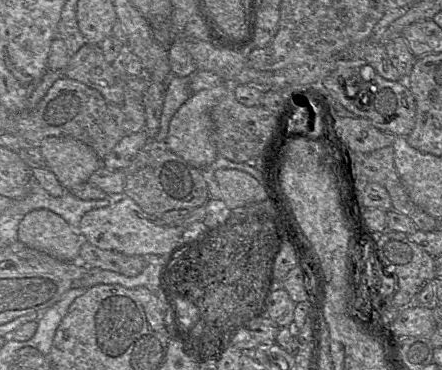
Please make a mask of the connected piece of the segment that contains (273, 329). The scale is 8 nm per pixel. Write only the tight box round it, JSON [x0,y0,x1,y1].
[231,315,280,352]

